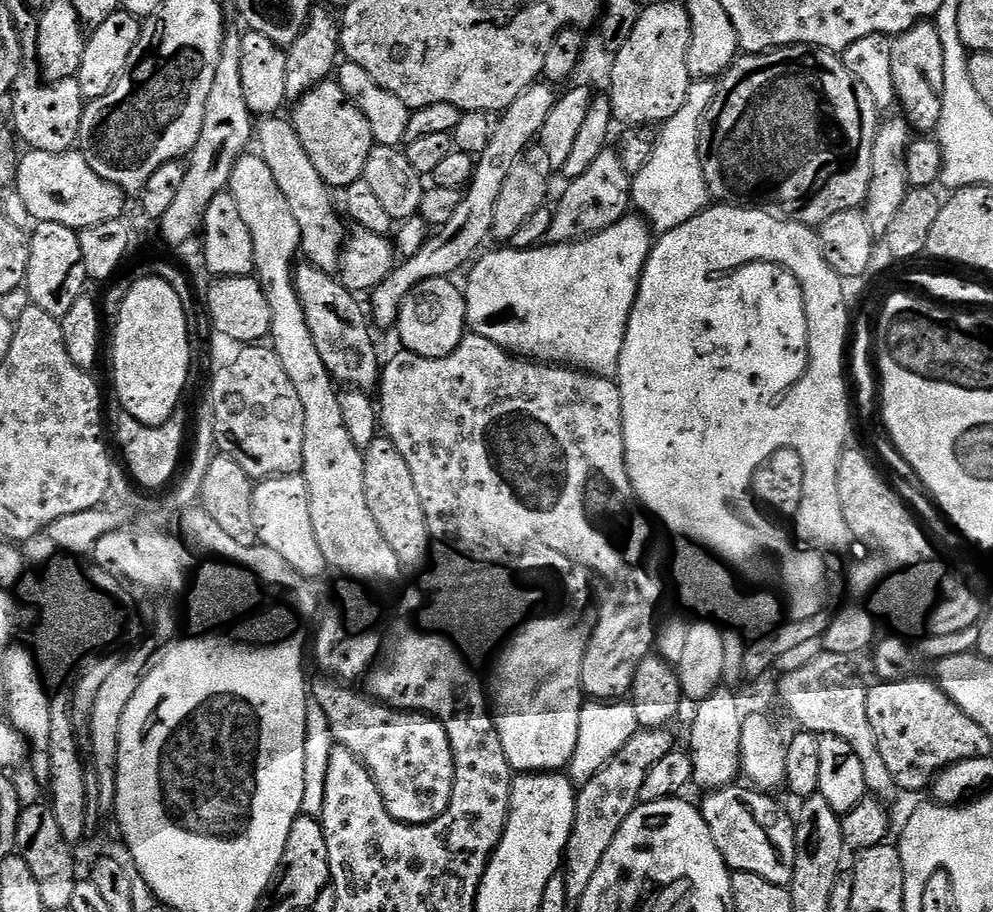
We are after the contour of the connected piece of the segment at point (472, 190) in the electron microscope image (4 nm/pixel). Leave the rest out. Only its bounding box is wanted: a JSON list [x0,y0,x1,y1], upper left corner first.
[368,82,558,329]

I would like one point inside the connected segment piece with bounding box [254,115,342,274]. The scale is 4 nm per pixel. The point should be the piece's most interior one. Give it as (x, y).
(306, 193)

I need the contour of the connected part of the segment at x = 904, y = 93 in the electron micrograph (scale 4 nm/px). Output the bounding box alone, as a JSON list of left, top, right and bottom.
[890,22,944,134]

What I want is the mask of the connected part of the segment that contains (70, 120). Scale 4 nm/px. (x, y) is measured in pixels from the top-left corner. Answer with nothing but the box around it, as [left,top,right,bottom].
[10,58,86,154]

